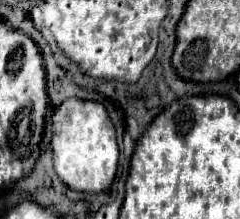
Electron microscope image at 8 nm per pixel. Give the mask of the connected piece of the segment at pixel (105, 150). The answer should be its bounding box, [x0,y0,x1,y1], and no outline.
[53,98,119,192]

